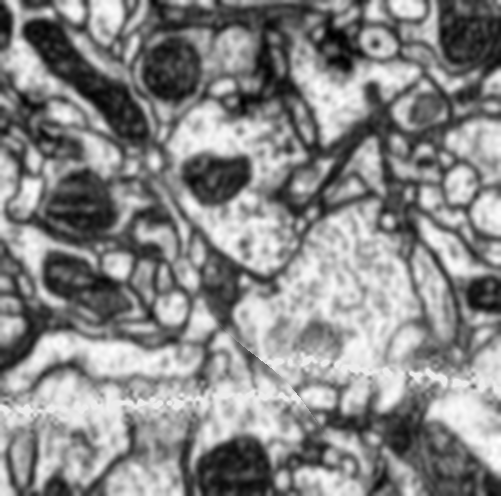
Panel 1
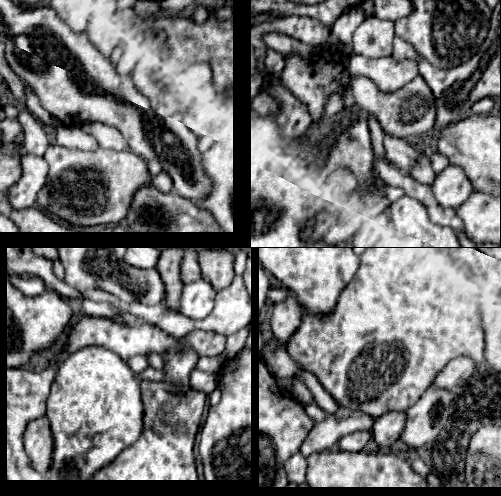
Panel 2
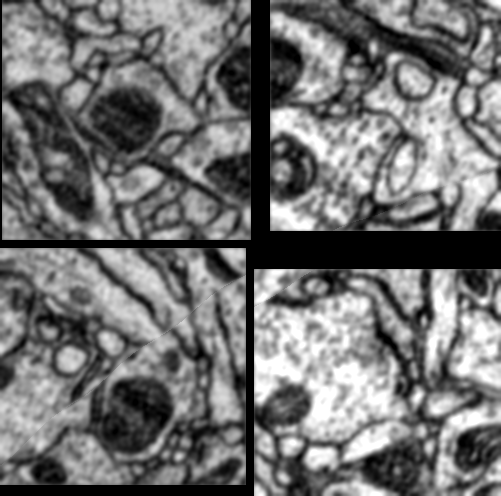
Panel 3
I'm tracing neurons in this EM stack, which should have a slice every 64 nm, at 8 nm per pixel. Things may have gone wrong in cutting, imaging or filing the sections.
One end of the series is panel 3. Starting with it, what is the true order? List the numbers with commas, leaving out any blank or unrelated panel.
3, 1, 2

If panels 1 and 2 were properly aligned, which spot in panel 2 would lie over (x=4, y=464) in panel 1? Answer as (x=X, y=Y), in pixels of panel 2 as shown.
(x=17, y=449)

